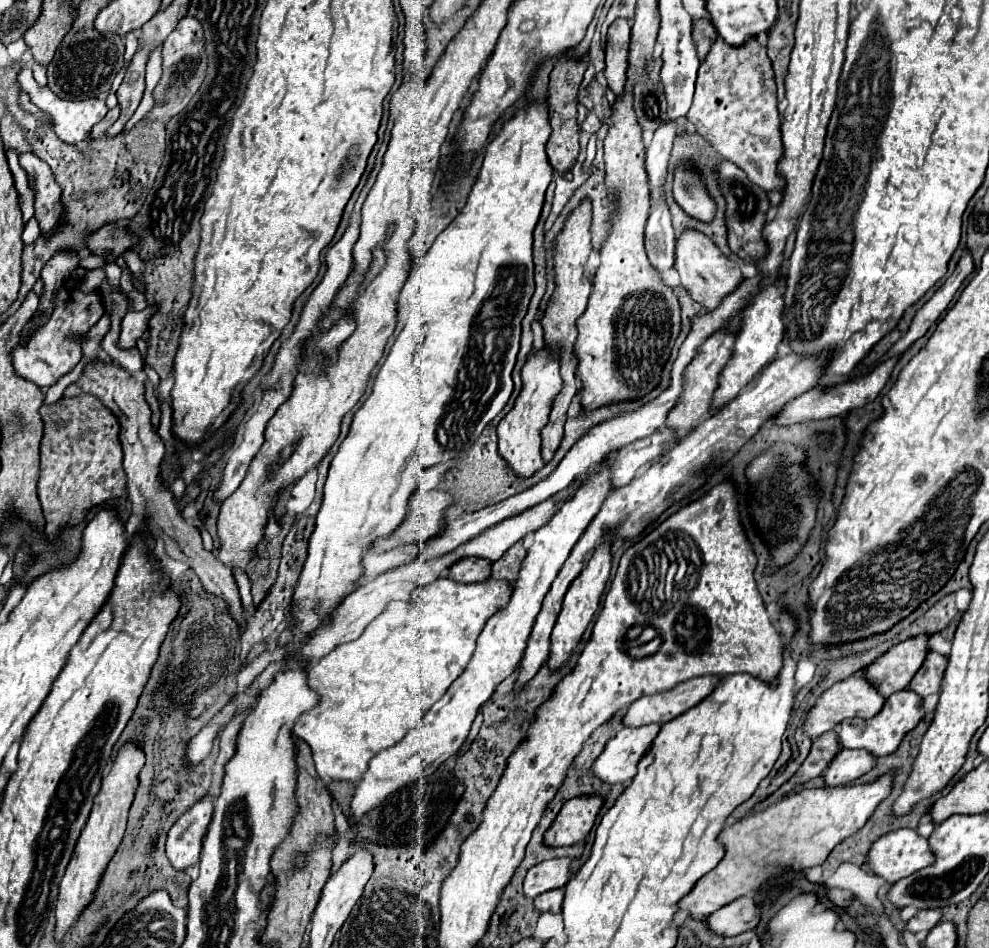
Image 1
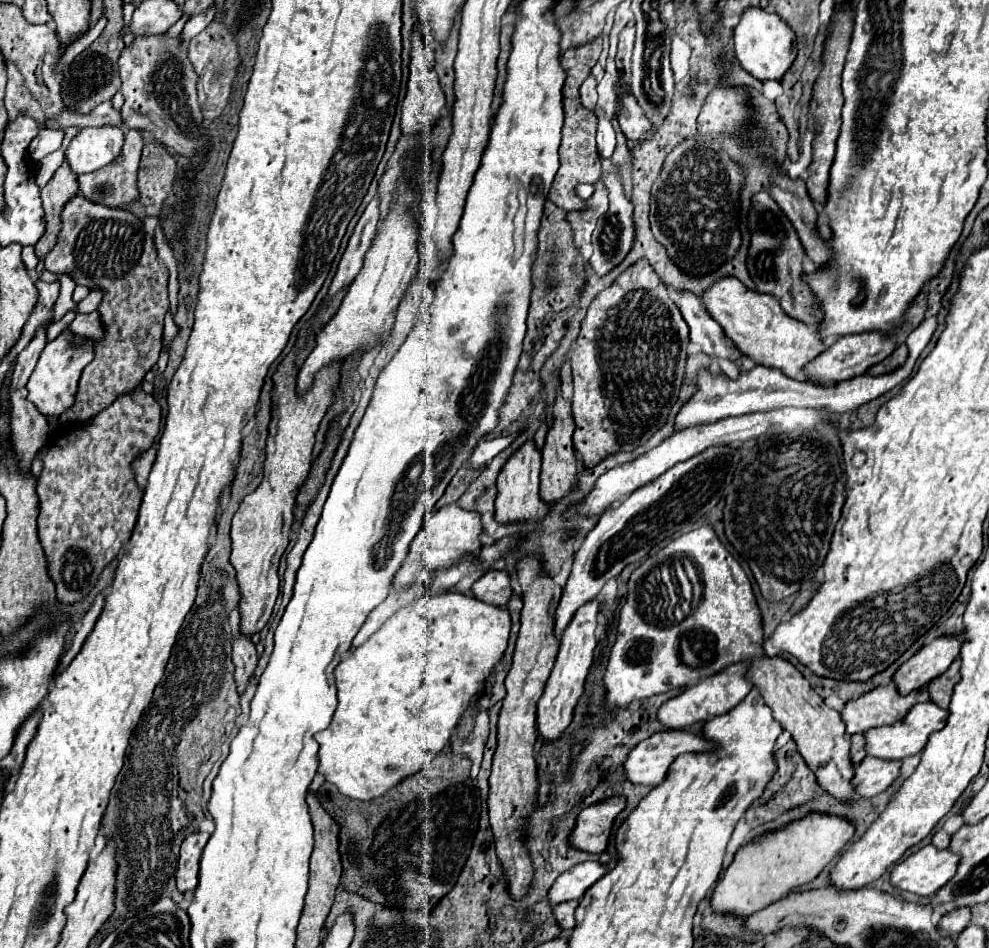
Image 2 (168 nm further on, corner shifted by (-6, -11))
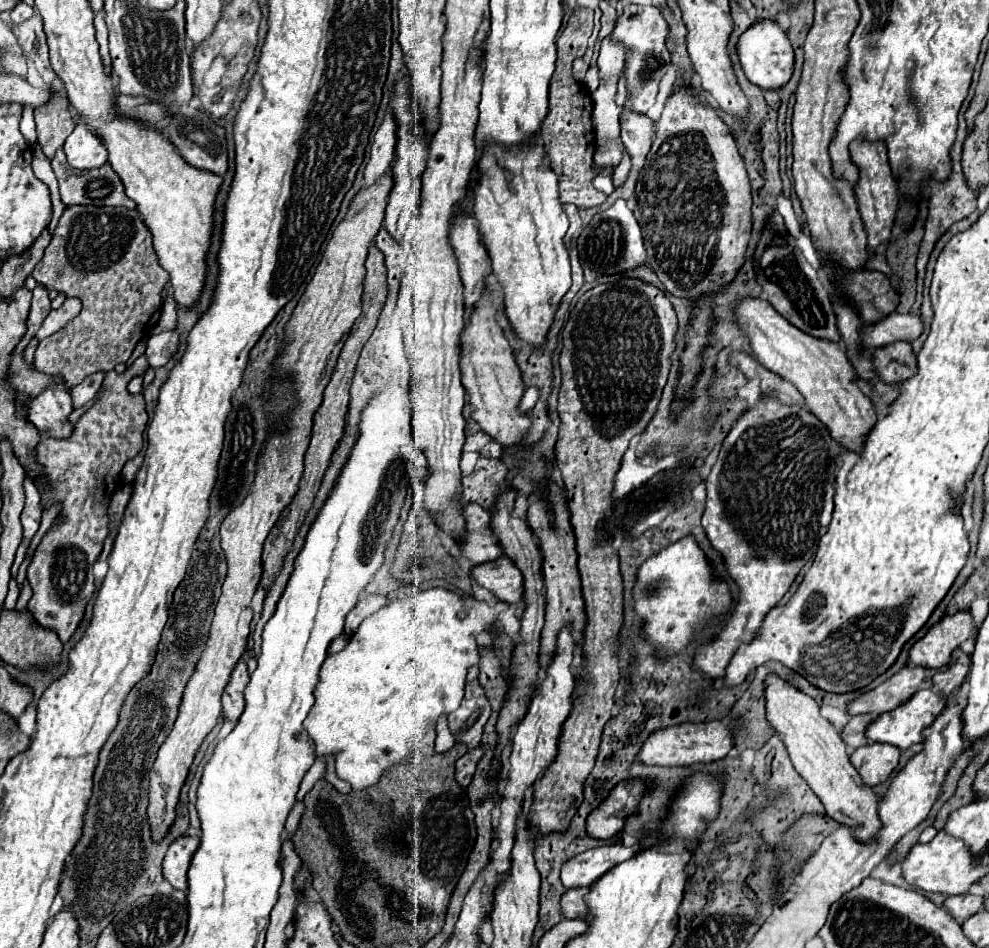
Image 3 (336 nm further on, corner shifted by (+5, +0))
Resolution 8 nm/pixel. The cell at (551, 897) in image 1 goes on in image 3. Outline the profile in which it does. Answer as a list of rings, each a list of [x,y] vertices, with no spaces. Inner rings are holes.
[[[573,888],[567,890],[565,896],[561,896],[561,916],[563,918],[585,918],[587,906],[583,904],[583,896],[587,894],[587,888]]]

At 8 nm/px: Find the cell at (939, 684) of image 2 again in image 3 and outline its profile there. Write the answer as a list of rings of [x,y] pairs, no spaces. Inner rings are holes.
[[[957,648],[953,654],[951,654],[951,662],[939,670],[935,676],[933,676],[933,686],[935,690],[939,690],[941,694],[951,694],[967,676],[967,670],[969,670],[969,664],[971,664],[971,658],[969,654],[965,654],[961,648]]]

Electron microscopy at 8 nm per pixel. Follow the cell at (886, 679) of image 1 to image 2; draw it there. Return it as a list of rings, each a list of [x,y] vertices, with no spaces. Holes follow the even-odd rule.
[[[946,635],[934,639],[932,645],[924,645],[920,653],[916,653],[896,671],[894,681],[900,687],[900,693],[912,693],[940,677],[960,655],[962,643],[962,635]]]

